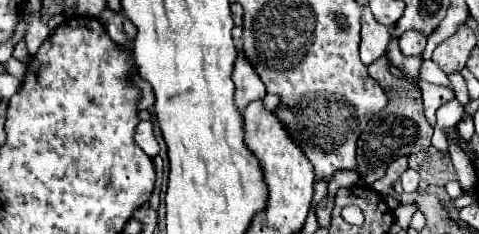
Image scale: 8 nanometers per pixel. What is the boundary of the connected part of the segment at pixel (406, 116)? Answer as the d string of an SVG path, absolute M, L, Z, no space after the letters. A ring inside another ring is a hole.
M377 58L375 62L371 62L369 74L385 90L389 102L379 114L375 114L371 118L371 122L367 124L367 128L361 132L361 136L357 140L357 172L367 186L371 186L375 180L383 178L387 166L393 160L427 150L431 146L431 136L433 136L433 128L429 126L429 122L425 120L425 114L423 114L421 90L417 86L411 86L409 82L403 82L403 78L393 76L387 68L385 58Z

